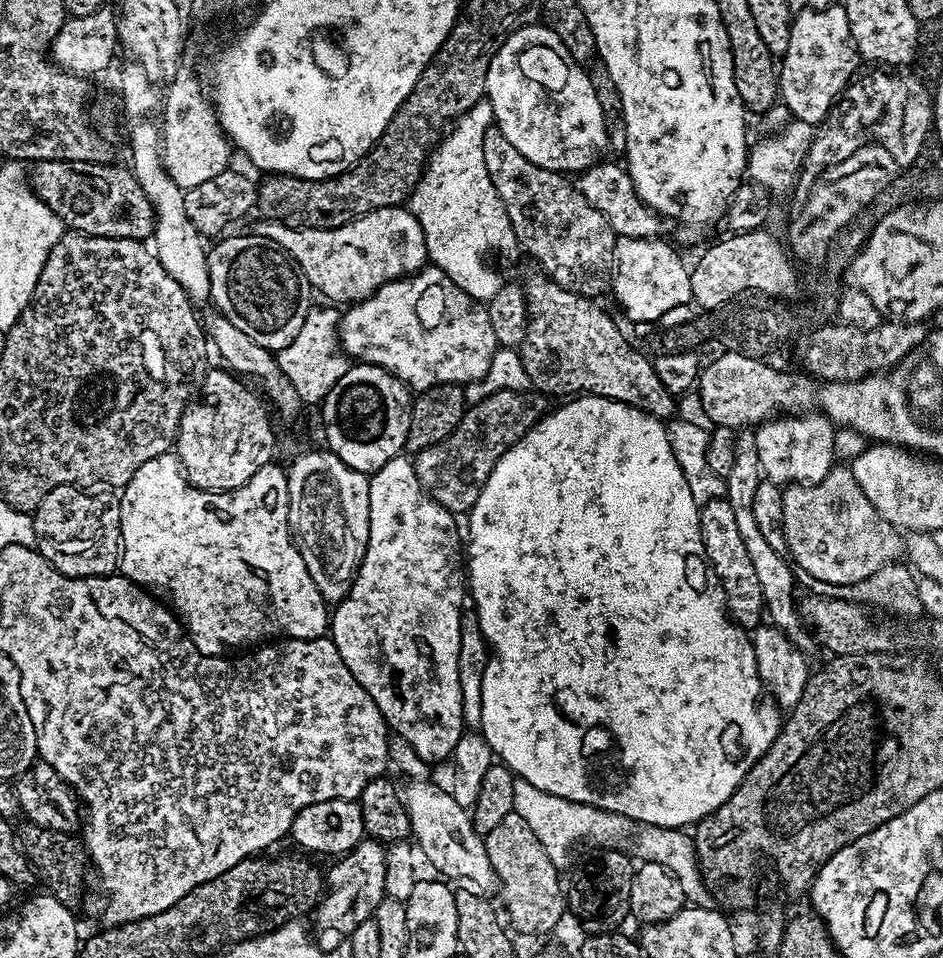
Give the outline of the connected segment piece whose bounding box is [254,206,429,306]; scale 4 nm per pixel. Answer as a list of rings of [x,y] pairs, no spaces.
[[[404,206],[379,208],[365,216],[357,216],[349,224],[337,228],[291,228],[266,219],[261,219],[259,223],[260,225],[254,228],[255,235],[272,240],[278,247],[284,249],[303,270],[313,289],[328,299],[325,301],[335,302],[337,305],[348,306],[353,302],[365,300],[384,284],[398,280],[401,276],[411,276],[413,272],[420,271],[429,263],[424,230],[416,215]]]

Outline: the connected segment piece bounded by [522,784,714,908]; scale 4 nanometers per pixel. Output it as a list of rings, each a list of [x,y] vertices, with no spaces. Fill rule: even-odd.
[[[524,784],[522,788],[522,815],[526,822],[530,822],[530,830],[542,842],[542,850],[554,862],[558,870],[572,860],[572,851],[579,840],[589,840],[592,844],[604,844],[610,852],[621,852],[631,856],[633,861],[645,864],[661,864],[671,876],[680,881],[685,897],[695,907],[713,907],[714,897],[704,884],[704,878],[700,874],[700,861],[696,859],[696,845],[687,831],[678,828],[663,828],[646,822],[638,822],[626,818],[622,814],[603,812],[601,808],[595,808],[589,804],[579,804],[563,800],[557,796],[546,794],[538,790],[538,786]],[[524,804],[524,808],[523,808]]]

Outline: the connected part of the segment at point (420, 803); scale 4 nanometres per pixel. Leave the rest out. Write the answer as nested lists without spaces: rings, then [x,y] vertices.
[[[412,778],[402,788],[412,827],[411,839],[419,855],[424,855],[429,866],[441,872],[437,872],[441,877],[449,881],[464,880],[460,882],[467,882],[481,893],[491,893],[491,888],[495,889],[498,884],[496,871],[494,866],[490,866],[490,854],[486,854],[484,836],[473,826],[469,809],[458,806],[451,791],[444,789],[443,792],[438,785],[427,784],[426,781],[424,778]]]

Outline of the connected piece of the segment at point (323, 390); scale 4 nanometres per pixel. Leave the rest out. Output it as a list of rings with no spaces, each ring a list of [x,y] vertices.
[[[324,307],[328,308],[311,308],[306,314],[306,322],[302,322],[302,330],[298,330],[298,338],[294,338],[290,346],[275,353],[278,366],[286,374],[286,378],[290,378],[305,405],[319,405],[324,401],[326,394],[330,394],[334,382],[338,382],[338,378],[342,378],[342,374],[346,374],[350,366],[349,357],[340,343],[341,313],[336,313],[335,307]]]

